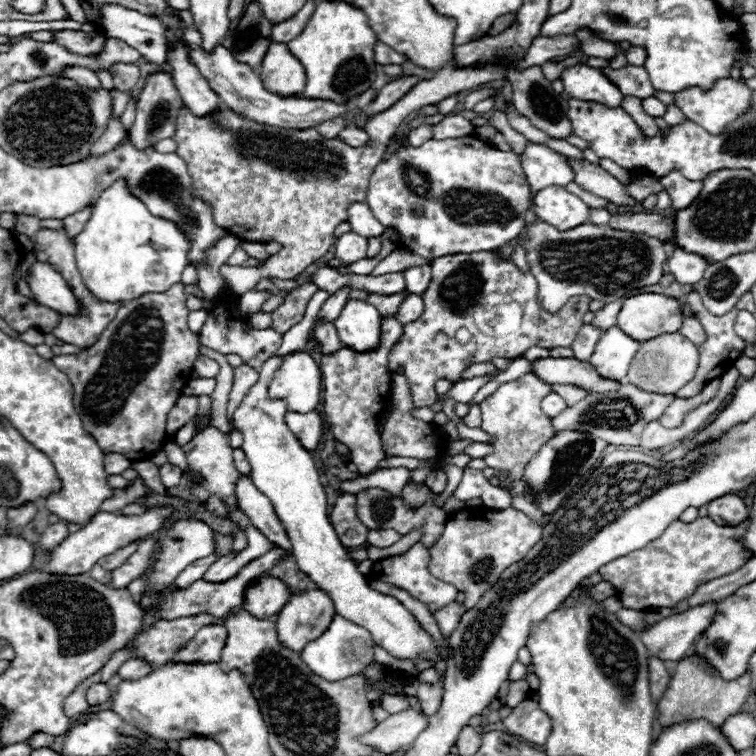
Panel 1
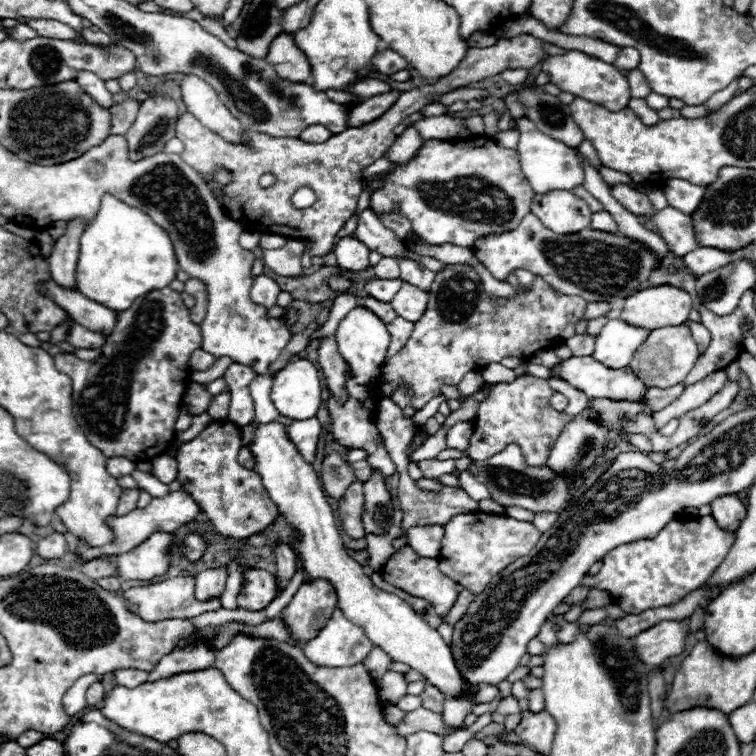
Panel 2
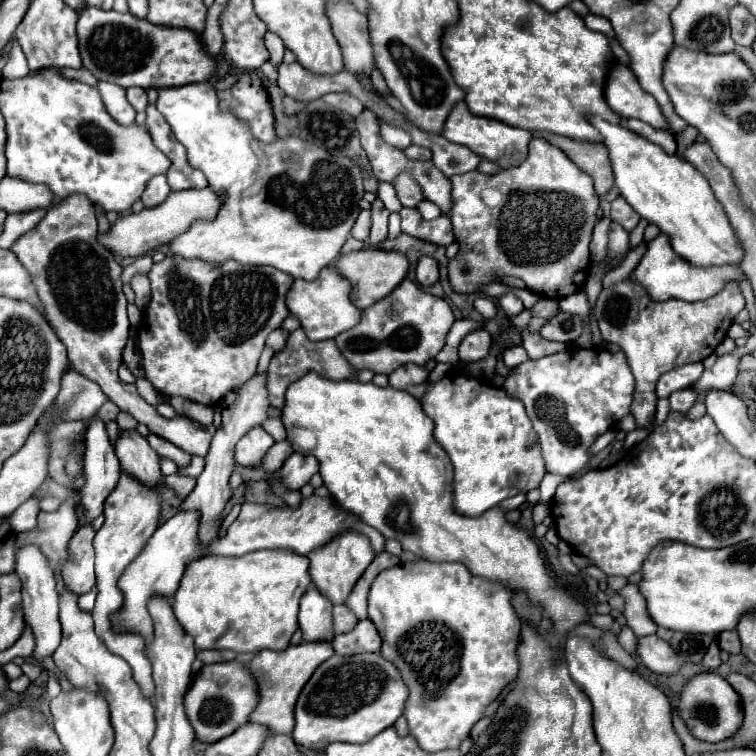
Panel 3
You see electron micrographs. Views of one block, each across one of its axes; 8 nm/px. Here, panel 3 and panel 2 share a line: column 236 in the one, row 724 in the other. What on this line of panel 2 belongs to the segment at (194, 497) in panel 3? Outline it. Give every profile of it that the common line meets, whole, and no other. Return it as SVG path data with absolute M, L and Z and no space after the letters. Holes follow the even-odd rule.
M418 708L418 710L412 710L408 712L400 724L394 726L396 734L406 738L414 732L420 732L420 730L426 730L426 732L440 732L440 734L446 734L444 726L442 726L442 714L434 714L426 708Z

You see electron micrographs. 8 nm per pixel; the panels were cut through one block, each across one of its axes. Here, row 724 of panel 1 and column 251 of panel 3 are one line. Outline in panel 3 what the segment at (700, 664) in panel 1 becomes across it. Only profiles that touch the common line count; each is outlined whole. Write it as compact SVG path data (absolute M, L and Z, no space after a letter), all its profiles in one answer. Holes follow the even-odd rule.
M318 640L316 644L300 642L300 644L290 644L286 650L274 652L274 650L262 650L254 656L254 660L248 664L250 672L254 674L258 686L260 686L260 702L256 710L250 716L250 722L260 722L266 724L274 734L292 734L294 728L294 716L292 708L296 706L296 700L306 684L306 680L312 676L312 672L332 656L332 644L330 640Z

